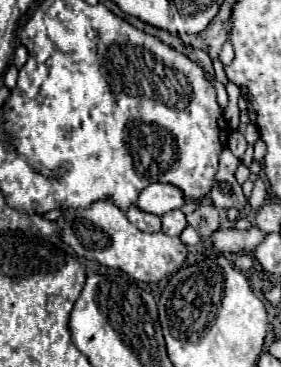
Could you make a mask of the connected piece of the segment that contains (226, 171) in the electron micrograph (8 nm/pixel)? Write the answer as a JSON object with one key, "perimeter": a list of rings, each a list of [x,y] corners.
{"perimeter":[[[224,149],[222,155],[220,155],[220,169],[216,173],[216,179],[214,179],[214,187],[210,191],[210,197],[212,197],[212,203],[218,207],[218,209],[228,209],[228,207],[236,207],[236,209],[244,209],[244,205],[248,203],[244,193],[242,193],[242,187],[240,183],[236,181],[234,177],[234,171],[238,167],[240,159],[232,155],[230,149]]]}

